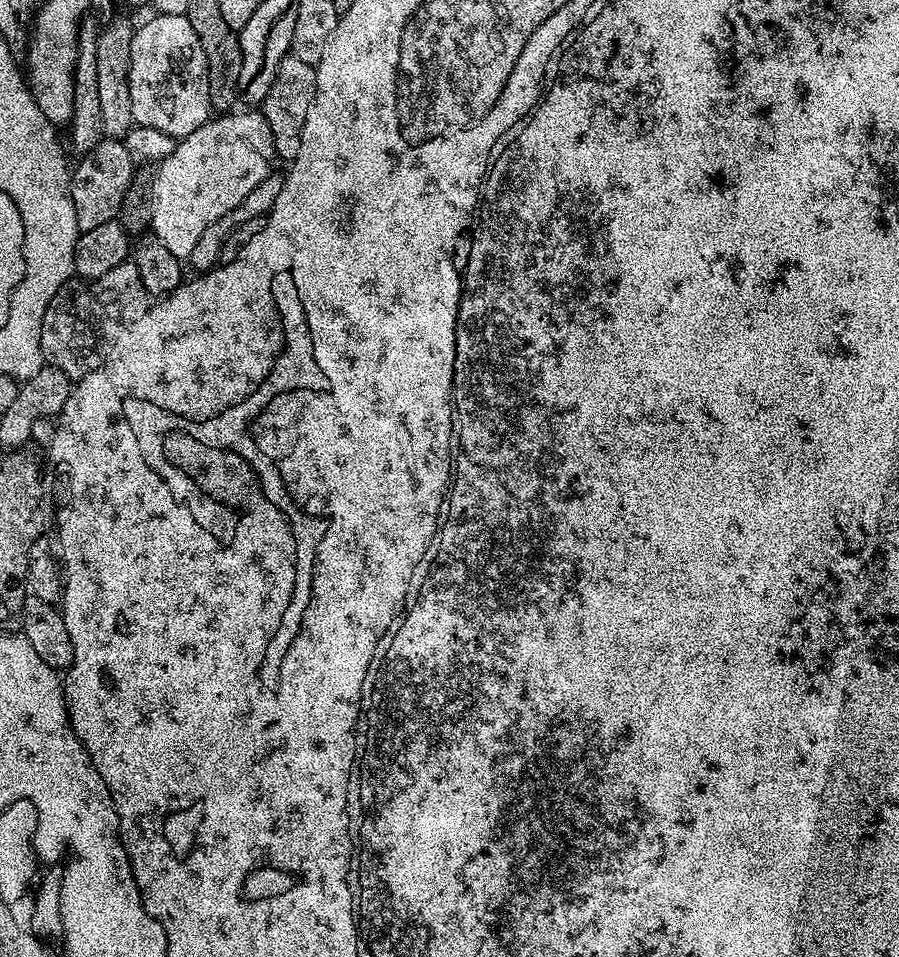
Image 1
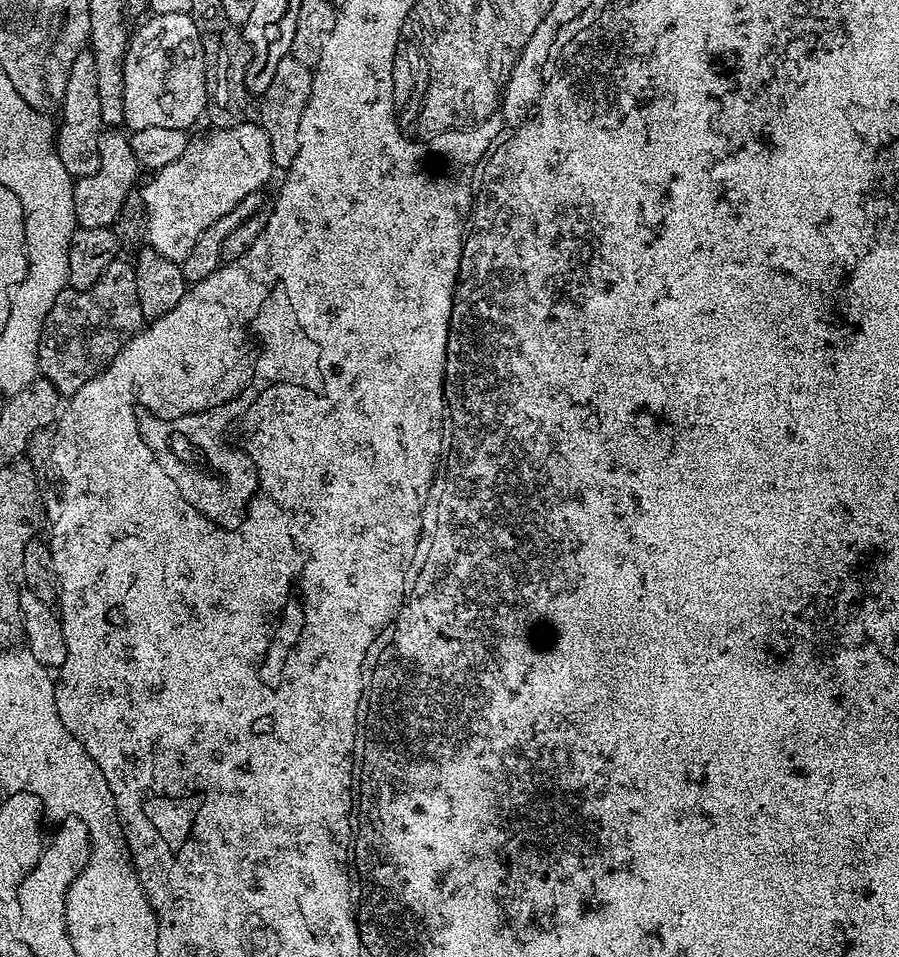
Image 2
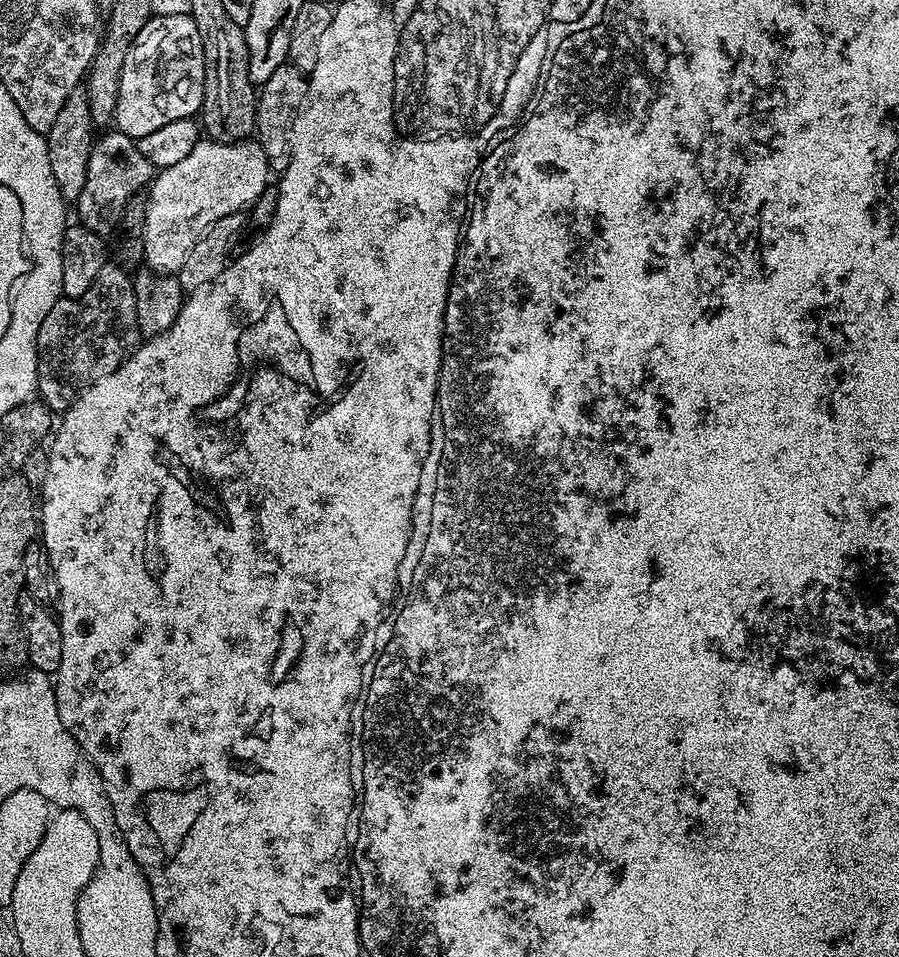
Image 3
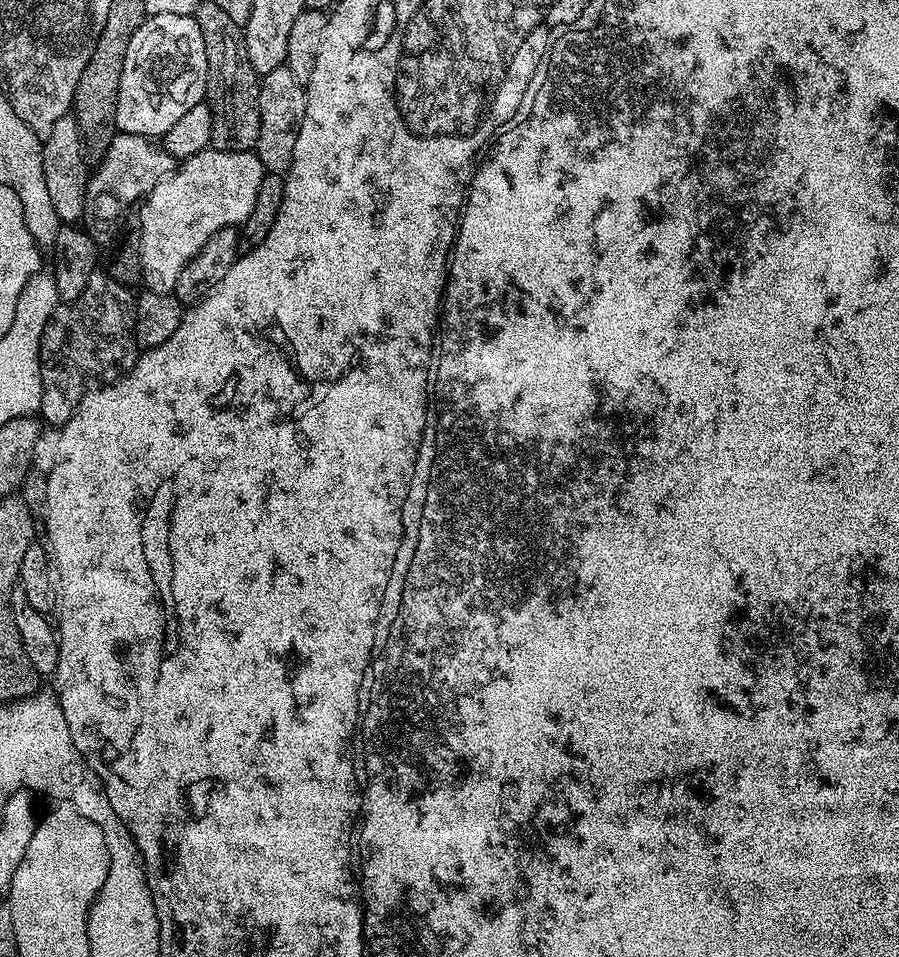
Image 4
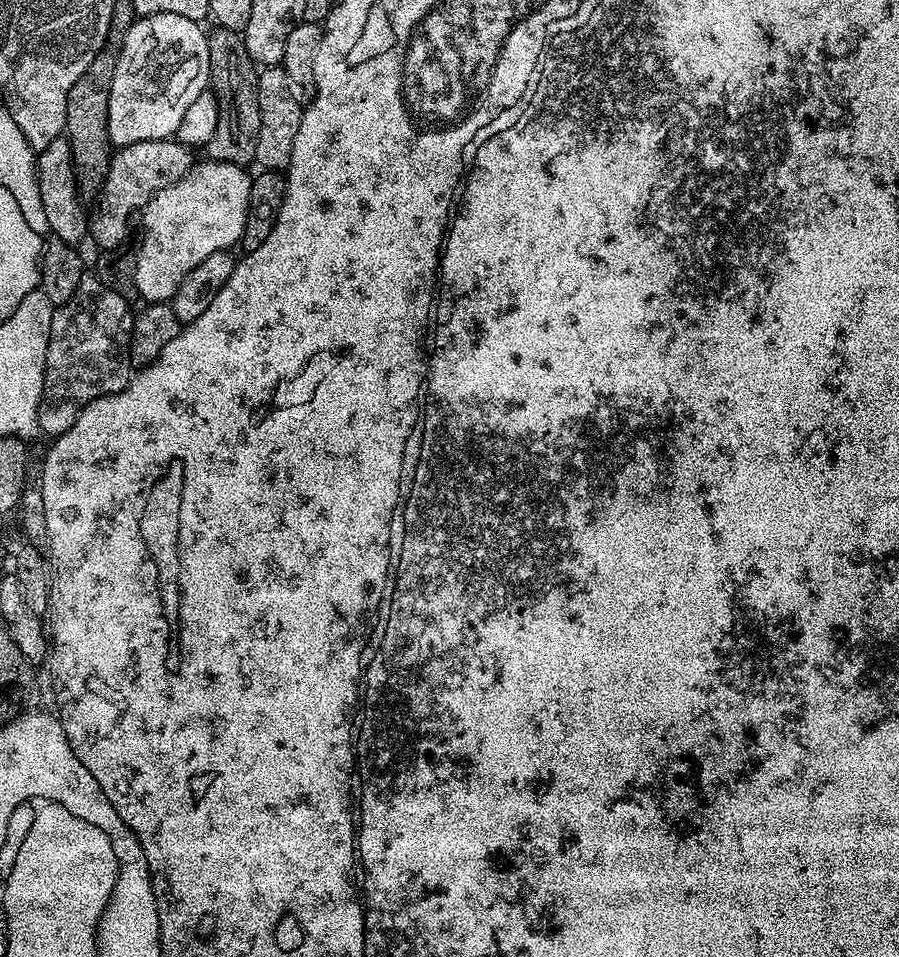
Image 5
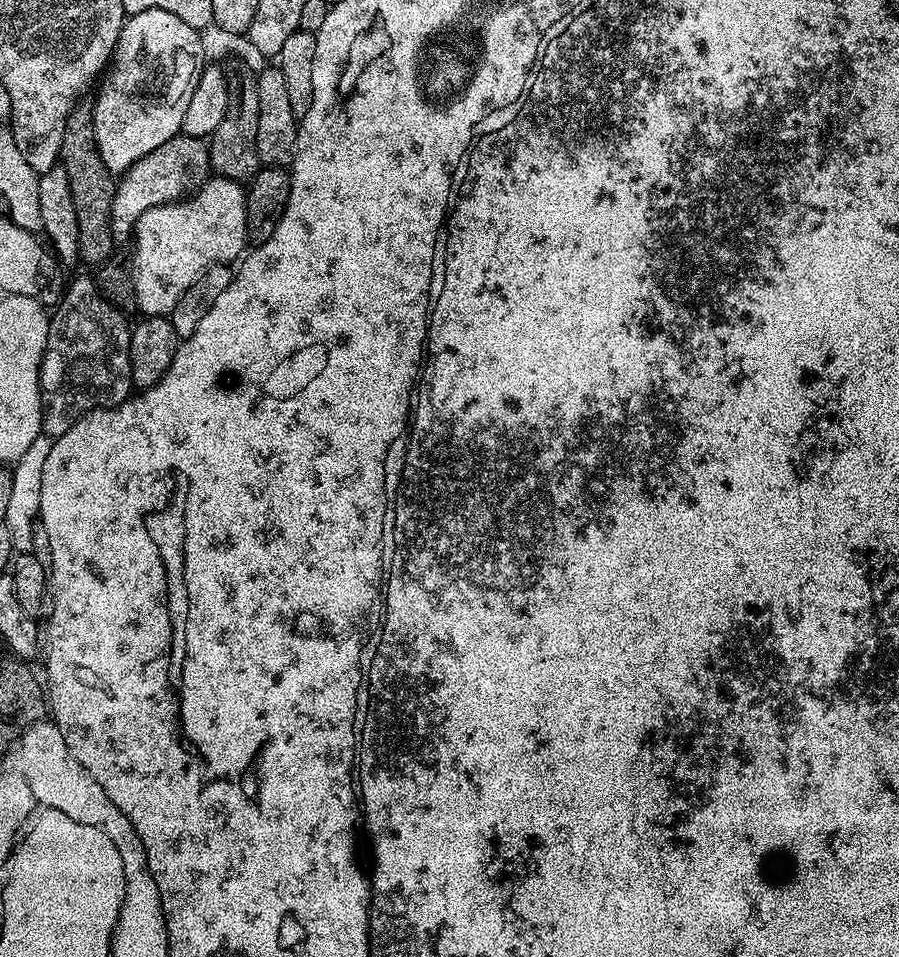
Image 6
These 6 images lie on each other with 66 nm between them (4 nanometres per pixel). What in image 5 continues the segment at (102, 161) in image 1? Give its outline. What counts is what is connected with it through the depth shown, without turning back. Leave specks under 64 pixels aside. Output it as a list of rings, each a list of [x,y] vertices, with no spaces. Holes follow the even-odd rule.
[[[176,138],[166,140],[147,140],[146,142],[134,142],[128,148],[120,148],[115,153],[108,167],[108,173],[104,179],[104,185],[100,188],[100,195],[94,201],[94,207],[90,212],[90,240],[97,244],[97,249],[121,247],[125,242],[124,235],[128,232],[128,219],[139,213],[154,198],[154,194],[163,188],[181,180],[192,169],[194,163],[193,149],[180,144]]]

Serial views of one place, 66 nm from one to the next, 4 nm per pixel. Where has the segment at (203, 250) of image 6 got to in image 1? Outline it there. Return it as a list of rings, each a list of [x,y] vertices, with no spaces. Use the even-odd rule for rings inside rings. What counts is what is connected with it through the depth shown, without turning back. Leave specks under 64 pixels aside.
[[[244,110],[248,112],[229,111],[227,114],[209,118],[205,124],[198,126],[188,136],[176,140],[176,148],[156,168],[156,180],[152,184],[152,226],[151,233],[170,249],[170,254],[181,258],[191,257],[194,245],[210,222],[218,222],[222,214],[230,214],[262,178],[274,171],[272,160],[277,159],[274,138],[266,122],[263,111]]]

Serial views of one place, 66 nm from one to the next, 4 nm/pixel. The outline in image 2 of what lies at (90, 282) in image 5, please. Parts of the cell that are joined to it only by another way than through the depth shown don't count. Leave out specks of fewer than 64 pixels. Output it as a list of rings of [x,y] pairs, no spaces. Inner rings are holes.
[[[118,258],[90,286],[81,292],[65,287],[50,314],[46,314],[38,342],[39,375],[57,388],[61,397],[74,395],[90,378],[94,378],[108,367],[108,363],[122,350],[129,338],[135,336],[145,323],[138,302],[136,270],[124,258]]]

